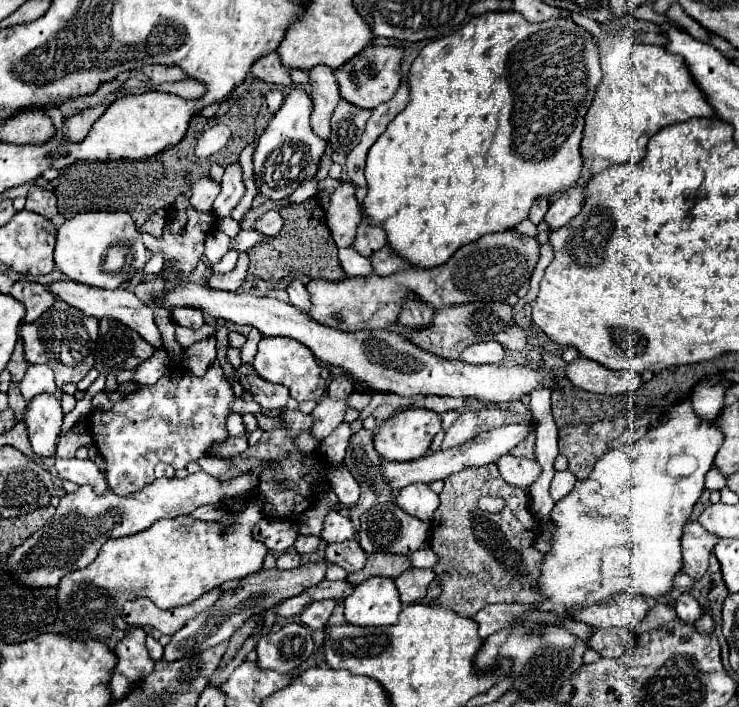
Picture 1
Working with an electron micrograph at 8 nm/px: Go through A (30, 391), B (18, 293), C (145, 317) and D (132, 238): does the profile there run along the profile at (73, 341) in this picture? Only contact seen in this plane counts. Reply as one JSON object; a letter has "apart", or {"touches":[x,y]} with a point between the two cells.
{"A":{"touches":[51,370]},"B":{"touches":[41,313]},"C":{"touches":[78,309]},"D":"apart"}

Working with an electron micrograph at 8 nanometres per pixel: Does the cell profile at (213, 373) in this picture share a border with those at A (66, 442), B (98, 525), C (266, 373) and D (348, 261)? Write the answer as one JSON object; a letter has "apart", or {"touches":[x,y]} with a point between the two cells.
{"A":{"touches":[90,433]},"B":{"touches":[132,492]},"C":"apart","D":"apart"}

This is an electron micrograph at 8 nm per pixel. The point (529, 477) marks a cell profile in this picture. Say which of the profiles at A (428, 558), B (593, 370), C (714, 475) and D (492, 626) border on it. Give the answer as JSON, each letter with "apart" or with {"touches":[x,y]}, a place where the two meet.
{"A":"apart","B":"apart","C":"apart","D":"apart"}

